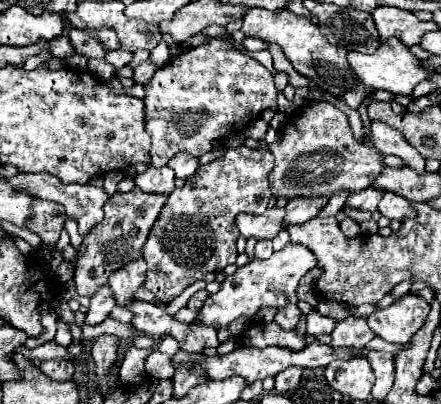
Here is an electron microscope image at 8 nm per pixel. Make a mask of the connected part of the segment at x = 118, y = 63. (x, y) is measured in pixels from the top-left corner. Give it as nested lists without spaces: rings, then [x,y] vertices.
[[[121,48],[121,50],[107,50],[107,54],[105,54],[105,62],[113,64],[115,68],[121,68],[121,66],[127,66],[127,64],[129,64],[131,56],[133,56],[133,52],[123,50],[123,48]]]

